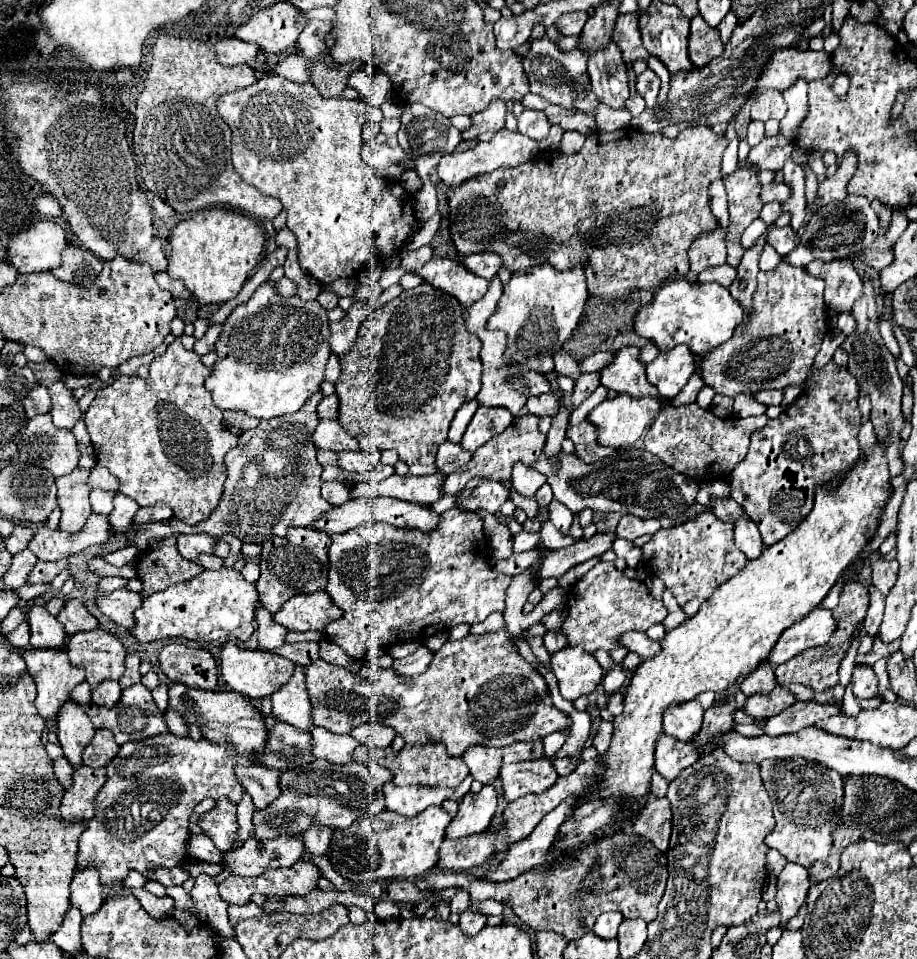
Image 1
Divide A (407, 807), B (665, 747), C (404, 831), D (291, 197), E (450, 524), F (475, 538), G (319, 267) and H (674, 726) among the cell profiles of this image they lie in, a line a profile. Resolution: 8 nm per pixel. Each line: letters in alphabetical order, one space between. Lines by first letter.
A
B
C
D G
E F
H

